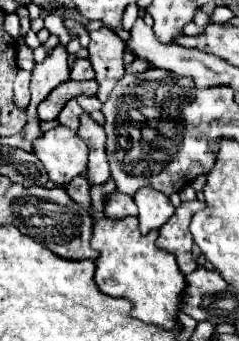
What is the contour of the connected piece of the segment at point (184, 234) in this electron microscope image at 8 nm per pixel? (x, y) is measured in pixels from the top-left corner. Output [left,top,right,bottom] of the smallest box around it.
[157,200,205,274]

